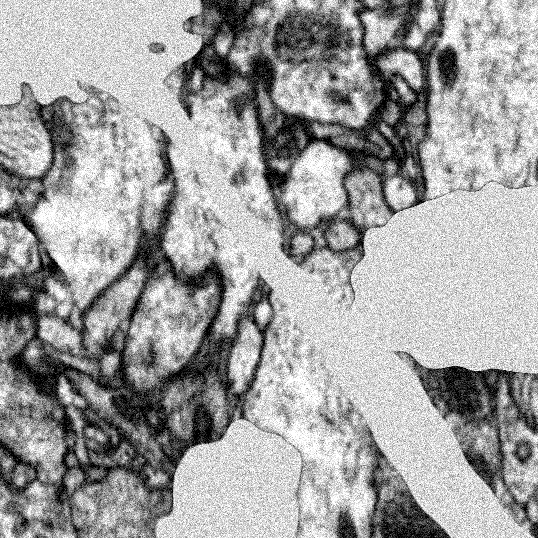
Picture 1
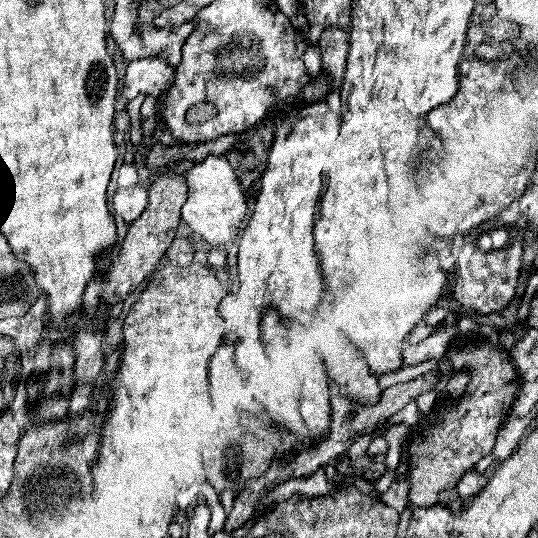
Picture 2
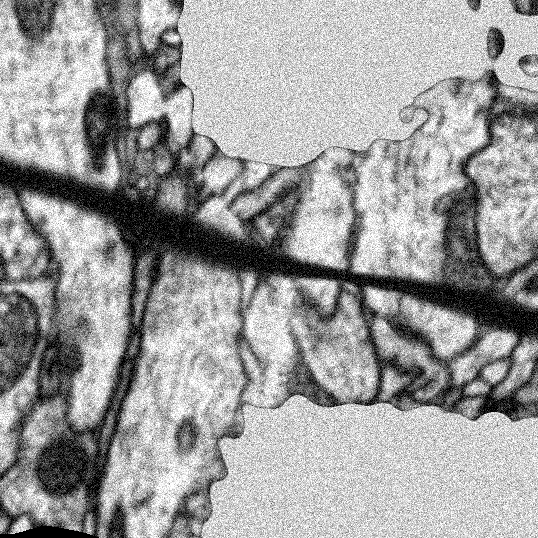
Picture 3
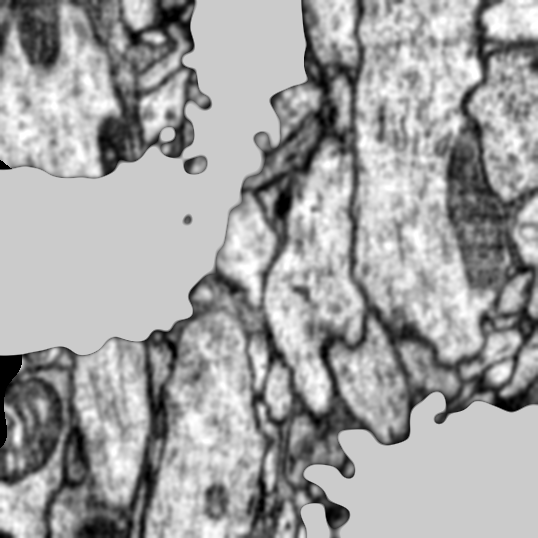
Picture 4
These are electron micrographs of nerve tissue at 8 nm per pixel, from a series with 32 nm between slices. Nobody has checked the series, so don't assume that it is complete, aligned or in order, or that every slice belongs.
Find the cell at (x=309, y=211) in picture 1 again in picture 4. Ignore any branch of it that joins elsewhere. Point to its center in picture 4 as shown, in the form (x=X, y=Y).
(x=241, y=245)

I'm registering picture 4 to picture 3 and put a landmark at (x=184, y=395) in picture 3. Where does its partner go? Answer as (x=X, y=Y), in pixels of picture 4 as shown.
(x=211, y=464)

